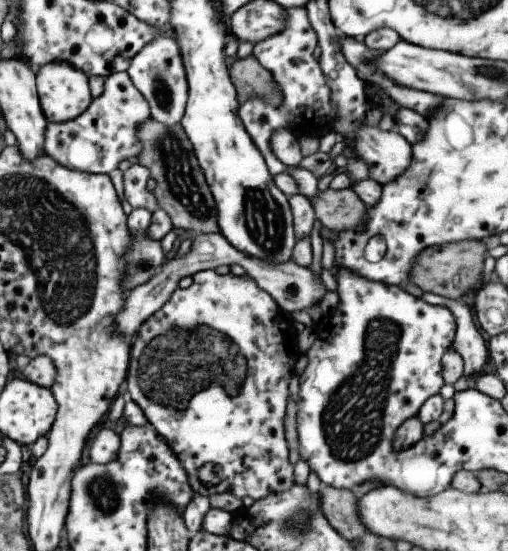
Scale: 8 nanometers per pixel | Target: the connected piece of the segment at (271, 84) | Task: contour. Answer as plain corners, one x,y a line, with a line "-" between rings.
253,54
234,59
229,67
229,75
236,87
240,105
249,99
264,99
272,106
282,106
283,94
278,83

